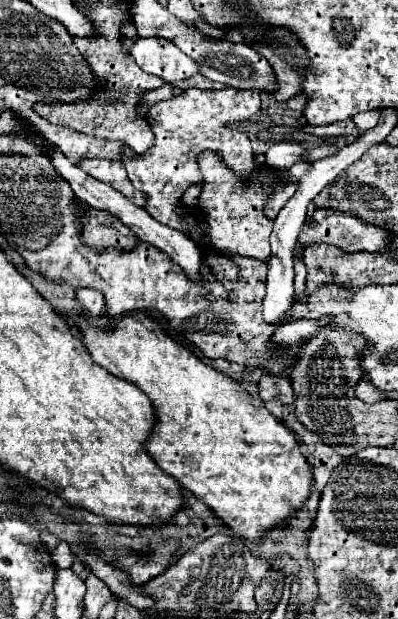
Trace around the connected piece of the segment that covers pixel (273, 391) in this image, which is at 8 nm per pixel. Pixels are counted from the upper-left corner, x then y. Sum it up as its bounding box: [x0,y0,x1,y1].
[259,373,293,405]

